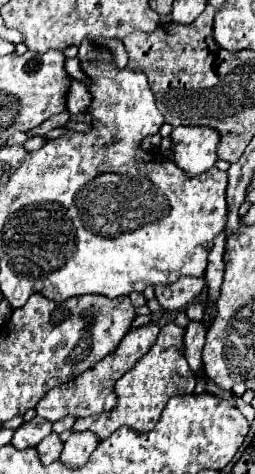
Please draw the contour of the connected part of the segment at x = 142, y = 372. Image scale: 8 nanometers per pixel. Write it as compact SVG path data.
M168 323L162 327L156 343L152 345L152 349L140 357L140 361L122 377L116 381L116 407L108 413L100 413L100 415L92 415L92 417L82 417L76 419L76 423L72 425L72 433L80 433L80 431L92 431L100 441L104 441L106 437L110 437L118 427L130 427L138 433L146 433L150 429L154 429L154 425L160 419L162 409L166 407L168 399L174 395L188 395L194 391L196 385L196 377L190 371L186 357L180 351L184 339L184 329L178 327L176 323Z

